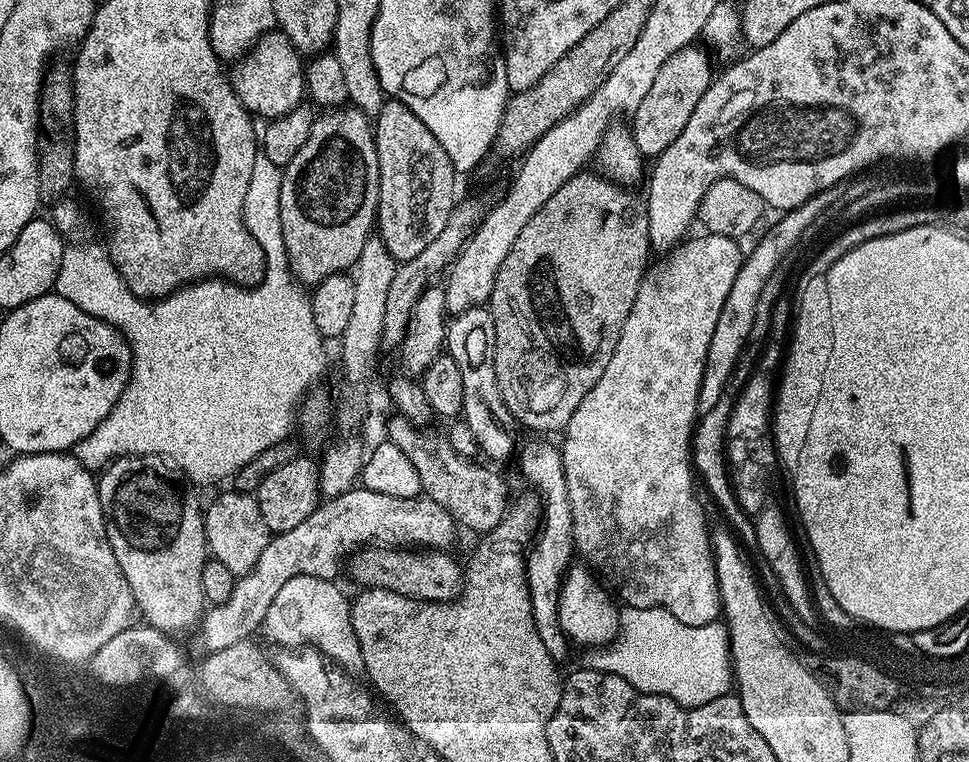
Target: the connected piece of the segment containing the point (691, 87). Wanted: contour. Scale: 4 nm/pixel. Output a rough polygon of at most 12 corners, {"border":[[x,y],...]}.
{"border":[[703,47],[662,62],[630,114],[641,156],[682,134],[714,71]]}

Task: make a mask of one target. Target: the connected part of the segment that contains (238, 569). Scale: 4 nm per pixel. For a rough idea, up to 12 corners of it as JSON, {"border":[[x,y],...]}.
{"border":[[229,490],[203,509],[211,559],[254,570],[273,532],[255,495]]}

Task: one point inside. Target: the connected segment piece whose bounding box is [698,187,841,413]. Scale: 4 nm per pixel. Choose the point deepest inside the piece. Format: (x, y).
(767, 255)

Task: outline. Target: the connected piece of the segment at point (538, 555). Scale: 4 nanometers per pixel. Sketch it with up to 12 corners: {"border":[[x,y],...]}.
{"border":[[547,439],[521,447],[520,472],[542,498],[524,573],[538,638],[563,662],[558,618],[573,563],[564,458]]}

